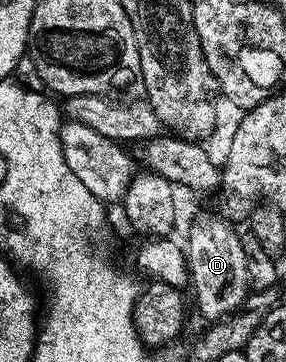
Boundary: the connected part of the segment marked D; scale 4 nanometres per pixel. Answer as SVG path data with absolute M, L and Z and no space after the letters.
M215 214L201 215L192 224L185 241L189 286L195 289L199 314L207 318L208 323L218 322L220 318L234 314L237 308L241 308L248 294L252 293L243 238L230 226L232 223L226 217L223 218Z

